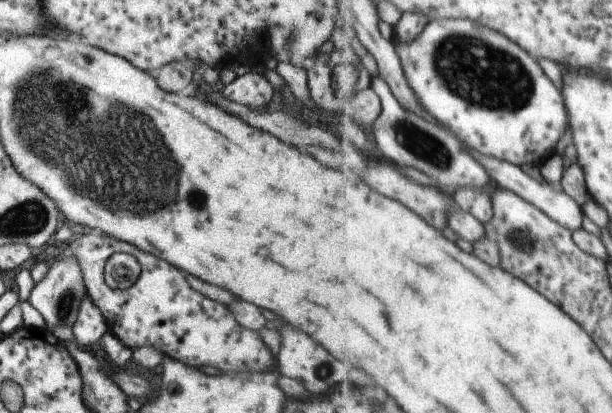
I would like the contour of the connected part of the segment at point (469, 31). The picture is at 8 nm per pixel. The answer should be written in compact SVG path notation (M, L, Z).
M431 19L416 40L411 43L396 42L396 52L410 88L422 107L447 126L461 142L482 154L509 160L517 166L527 162L534 166L551 156L567 132L563 94L557 92L553 80L529 52L491 28L468 19Z

